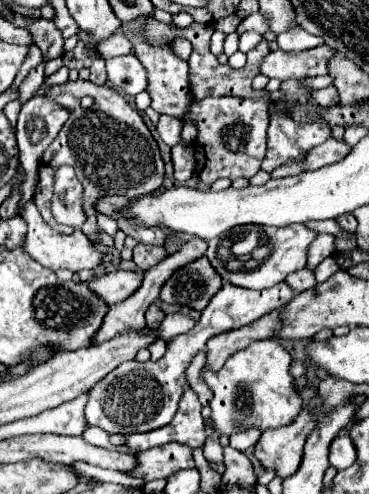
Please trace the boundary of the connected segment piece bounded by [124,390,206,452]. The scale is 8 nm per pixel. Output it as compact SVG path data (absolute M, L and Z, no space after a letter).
M188 390L180 400L180 408L178 408L176 416L172 418L172 424L168 424L160 430L146 432L146 434L132 434L132 436L128 436L128 444L124 448L144 452L148 448L164 446L170 442L180 442L190 448L204 446L206 428L204 428L200 410L202 410L202 406L198 402L198 396L194 394L194 390Z

